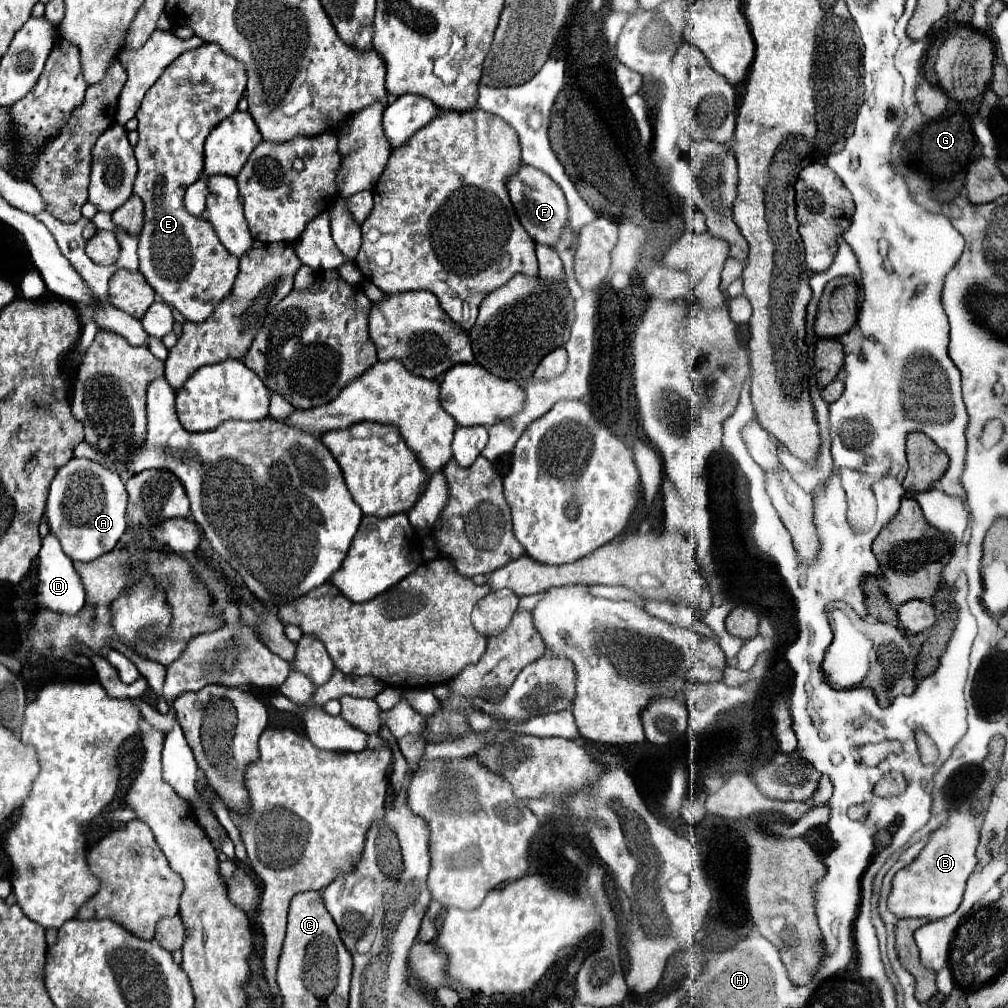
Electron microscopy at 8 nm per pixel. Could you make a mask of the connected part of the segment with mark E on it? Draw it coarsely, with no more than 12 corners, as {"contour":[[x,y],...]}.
{"contour":[[184,52],[138,110],[140,272],[190,322],[238,260],[184,192],[246,68]]}

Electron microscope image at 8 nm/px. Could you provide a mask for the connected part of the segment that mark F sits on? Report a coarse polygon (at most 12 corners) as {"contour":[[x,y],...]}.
{"contour":[[526,164],[506,180],[534,242],[554,246],[568,222],[562,190]]}

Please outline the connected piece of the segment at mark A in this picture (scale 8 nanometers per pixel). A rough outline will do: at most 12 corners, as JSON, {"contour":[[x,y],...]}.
{"contour":[[72,458],[46,500],[74,562],[116,548],[128,494],[114,470]]}

